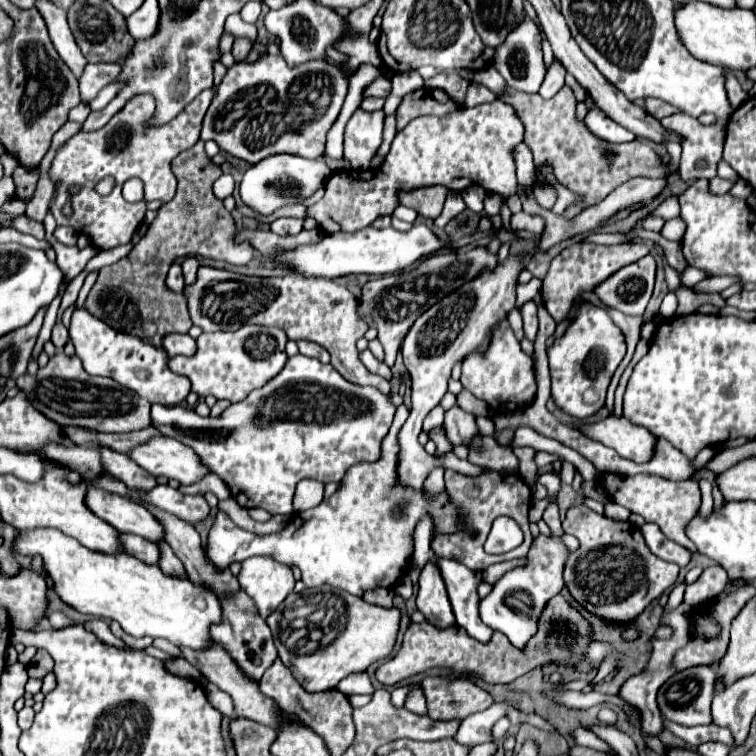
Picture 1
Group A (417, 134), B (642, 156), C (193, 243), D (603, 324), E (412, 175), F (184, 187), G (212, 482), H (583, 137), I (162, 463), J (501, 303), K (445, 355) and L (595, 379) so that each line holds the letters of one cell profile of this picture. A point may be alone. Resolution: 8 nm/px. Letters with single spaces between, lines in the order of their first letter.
A E
B H
C F
D L
G
I
J K

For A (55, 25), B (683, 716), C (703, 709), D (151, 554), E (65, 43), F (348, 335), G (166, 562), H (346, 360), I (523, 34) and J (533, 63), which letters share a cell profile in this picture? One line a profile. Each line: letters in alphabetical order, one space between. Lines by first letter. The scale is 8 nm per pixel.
A E
B C
D
F H
G
I J

